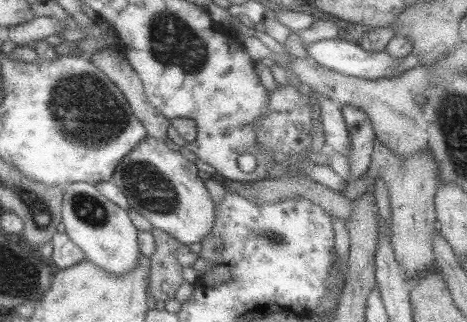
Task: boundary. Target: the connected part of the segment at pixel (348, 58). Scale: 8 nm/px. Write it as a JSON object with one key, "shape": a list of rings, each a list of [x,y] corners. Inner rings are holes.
{"shape":[[[345,39],[316,40],[309,43],[303,51],[321,66],[362,79],[391,78],[402,73],[399,72],[399,69],[396,70],[399,58],[389,56],[384,50],[376,52],[364,51],[357,43],[350,43]]]}

